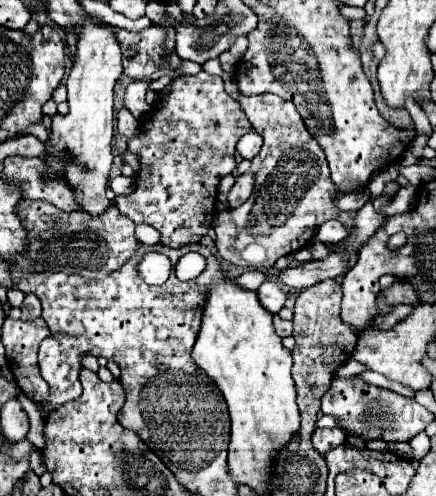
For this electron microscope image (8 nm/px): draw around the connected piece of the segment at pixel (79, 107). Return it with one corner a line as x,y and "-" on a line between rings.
87,16
87,20
83,22
83,28
79,32
77,38
77,50
75,50
75,62
71,68
71,74
67,78
67,104
69,104
69,112
67,116
55,114
51,118
51,142
47,148
47,154
59,156
63,158
65,154
71,154
75,158
75,164
67,166
67,180
75,190
75,200
81,204
81,210
89,212
89,214
103,214
109,206
111,200
105,196
107,190
107,182
109,182
109,170
111,170
111,162
113,162
113,134
115,134
115,126
113,126
113,88
119,80
123,72
123,54
121,54
121,46
115,34
115,26
101,22
95,16

